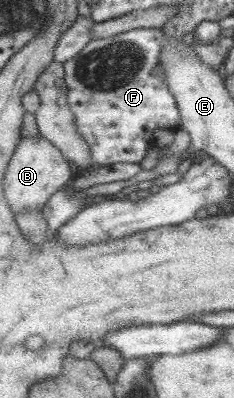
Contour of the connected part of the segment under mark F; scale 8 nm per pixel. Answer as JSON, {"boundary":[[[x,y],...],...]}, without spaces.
{"boundary":[[[134,28],[111,38],[91,40],[62,64],[76,130],[96,165],[139,164],[153,145],[154,128],[178,128],[178,109],[157,59],[164,44],[166,38],[161,29]]]}

